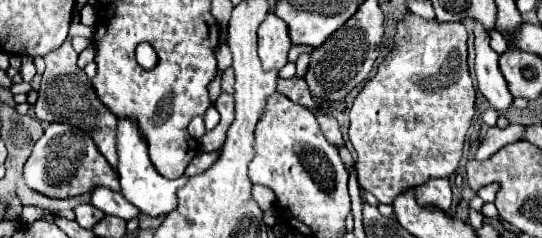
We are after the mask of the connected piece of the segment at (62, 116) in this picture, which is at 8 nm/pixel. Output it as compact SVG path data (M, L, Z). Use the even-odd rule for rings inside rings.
M72 22L69 28L69 38L61 44L61 48L49 52L45 56L45 64L47 70L43 72L43 80L41 80L41 88L39 88L39 98L35 102L35 114L39 120L45 122L65 122L71 124L75 128L81 128L83 132L87 132L95 146L99 148L99 152L107 158L107 162L117 170L117 116L111 114L99 100L97 94L91 86L91 80L87 78L87 74L77 66L77 52L73 50L70 38L74 36L83 36L93 38L94 28L87 27L83 24Z

